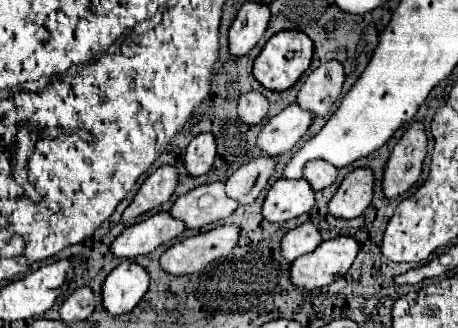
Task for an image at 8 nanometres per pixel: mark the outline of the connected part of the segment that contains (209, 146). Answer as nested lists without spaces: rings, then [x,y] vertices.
[[[200,133],[190,141],[184,165],[192,177],[198,177],[210,171],[214,159],[216,159],[216,137],[212,133]]]

